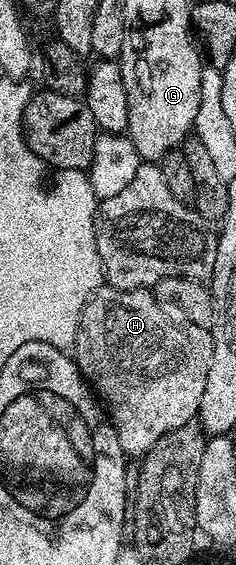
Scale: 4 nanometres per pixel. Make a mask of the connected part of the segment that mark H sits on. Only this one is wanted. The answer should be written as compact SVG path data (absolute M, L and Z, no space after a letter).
M106 285L90 296L89 301L86 303L86 308L82 311L82 316L78 322L78 332L74 338L72 358L76 366L78 366L78 371L83 379L90 384L95 396L105 404L104 410L110 420L110 424L114 427L114 432L120 441L122 450L126 452L127 456L141 457L152 449L152 445L156 445L156 441L160 441L160 437L164 437L172 429L180 429L180 425L195 422L200 409L200 397L204 397L204 385L208 381L208 365L212 365L213 348L214 337L207 328L183 325L181 322L175 321L154 299L153 290L121 291Z

